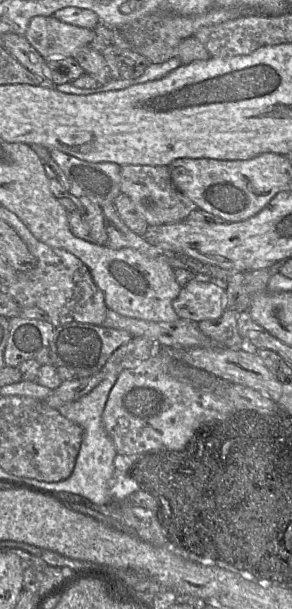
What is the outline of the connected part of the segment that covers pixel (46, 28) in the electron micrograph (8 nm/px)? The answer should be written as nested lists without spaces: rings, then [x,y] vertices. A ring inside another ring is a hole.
[[[54,16],[31,19],[24,34],[44,59],[72,57],[90,45],[93,31],[61,22]]]

